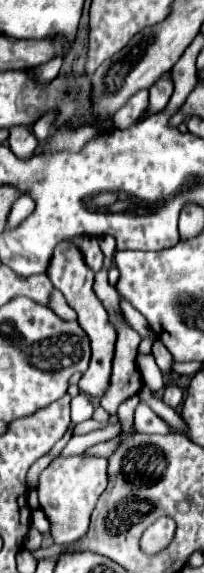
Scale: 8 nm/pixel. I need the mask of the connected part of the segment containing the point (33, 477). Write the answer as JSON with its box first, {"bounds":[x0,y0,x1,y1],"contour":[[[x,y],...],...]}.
{"bounds":[26,421,76,488],"contour":[[[71,421],[70,427],[68,428],[66,435],[64,435],[64,437],[60,441],[58,441],[58,443],[56,443],[56,445],[54,445],[54,447],[48,453],[46,453],[46,455],[40,457],[30,467],[26,476],[28,486],[37,488],[40,474],[57,456],[60,455],[63,448],[67,445],[68,441],[70,440],[75,426],[76,425]]]}

